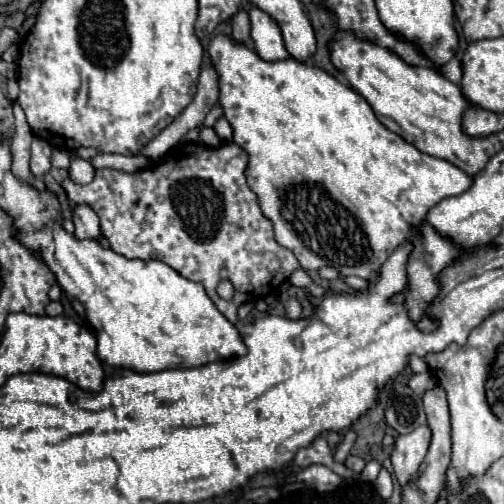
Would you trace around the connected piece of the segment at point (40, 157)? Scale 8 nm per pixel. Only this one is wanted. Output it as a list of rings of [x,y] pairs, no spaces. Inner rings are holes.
[[[34,136],[32,158],[30,158],[30,172],[36,178],[42,178],[52,168],[50,166],[50,150],[52,150],[52,146],[46,140],[40,140],[40,136]]]

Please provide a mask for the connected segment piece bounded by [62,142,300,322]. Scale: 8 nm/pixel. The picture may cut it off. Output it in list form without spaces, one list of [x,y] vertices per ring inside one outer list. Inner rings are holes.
[[[186,142],[174,146],[166,158],[146,170],[122,172],[114,168],[100,168],[90,184],[74,184],[70,178],[62,182],[68,196],[70,210],[76,204],[88,204],[100,216],[100,232],[108,238],[110,248],[126,258],[140,260],[160,260],[174,268],[178,274],[192,282],[200,282],[216,308],[230,320],[236,322],[238,306],[244,302],[256,302],[270,292],[278,290],[290,274],[300,268],[296,256],[280,246],[274,238],[272,222],[262,214],[256,194],[248,188],[244,170],[248,166],[248,154],[236,142],[224,142],[220,148],[208,148],[200,142]],[[220,280],[230,280],[234,286],[232,302],[222,300],[216,294]]]

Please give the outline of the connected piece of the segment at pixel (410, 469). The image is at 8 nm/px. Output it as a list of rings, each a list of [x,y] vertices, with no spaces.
[[[420,426],[410,434],[396,438],[394,452],[392,452],[392,468],[400,486],[408,484],[416,476],[428,452],[430,440],[432,440],[432,432],[428,426]]]

